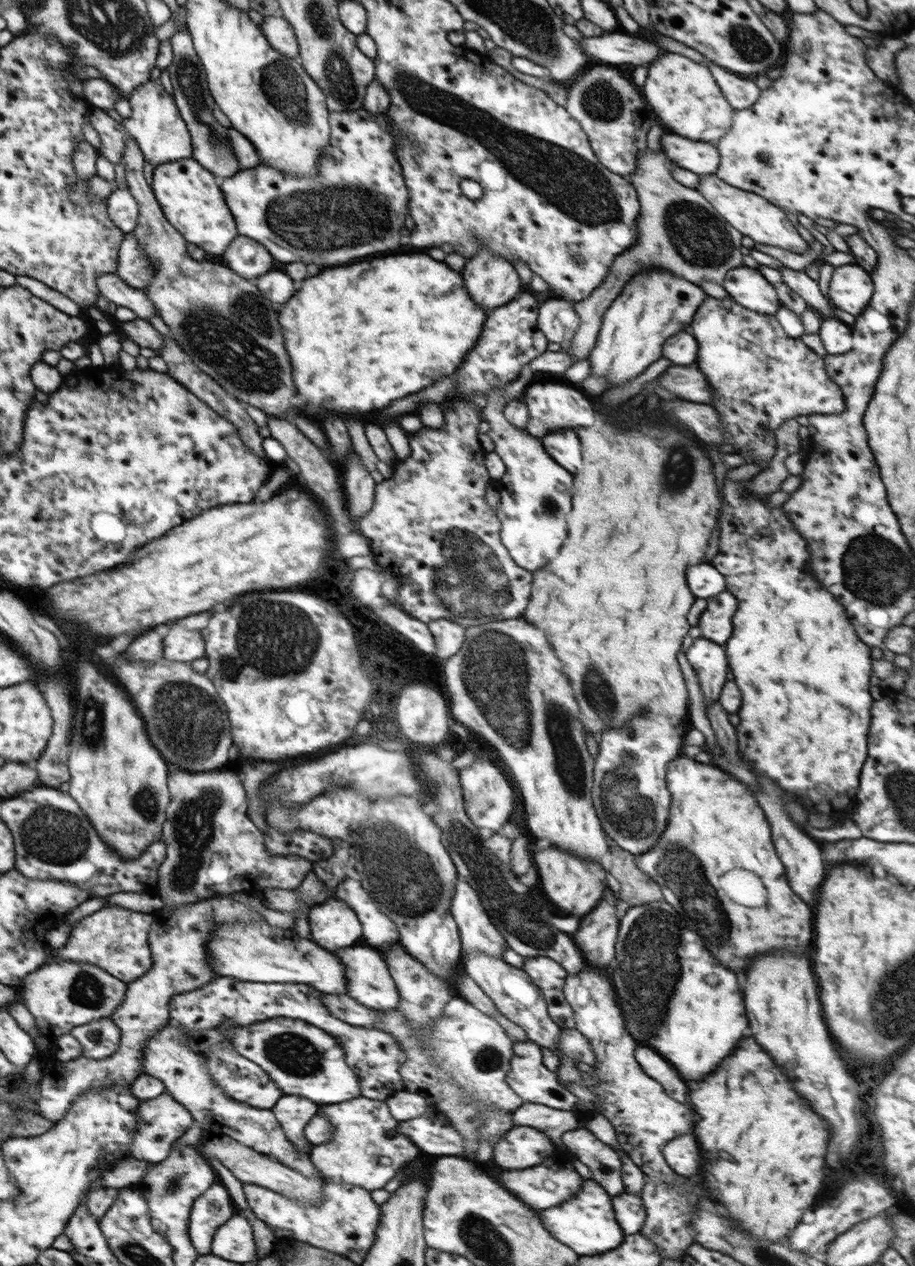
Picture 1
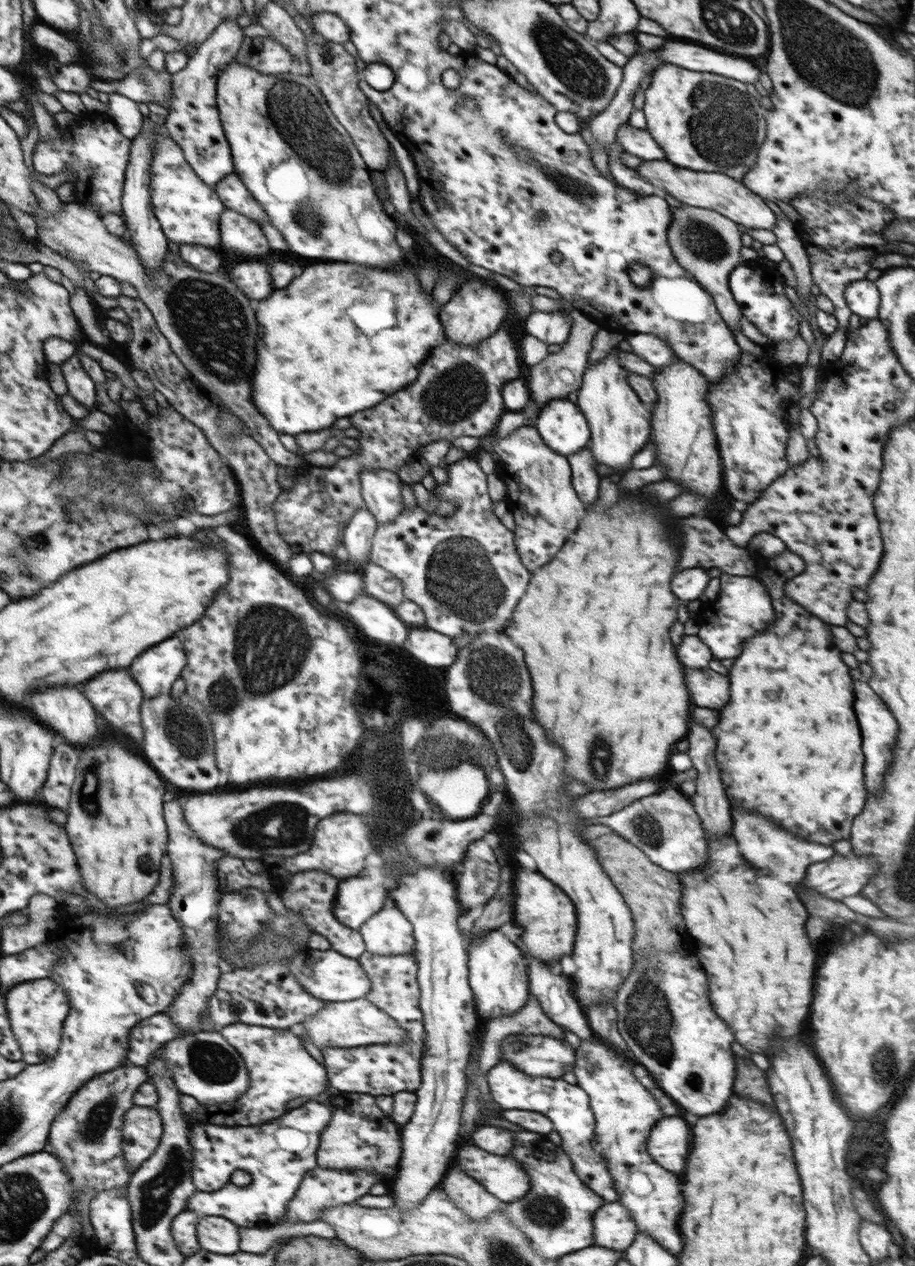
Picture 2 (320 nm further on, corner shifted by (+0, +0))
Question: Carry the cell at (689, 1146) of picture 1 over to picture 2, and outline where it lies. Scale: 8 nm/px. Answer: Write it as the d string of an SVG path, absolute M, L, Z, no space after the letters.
M662 1117L654 1126L650 1129L650 1134L646 1143L648 1154L662 1167L668 1170L668 1172L682 1172L684 1166L686 1166L686 1158L690 1156L689 1150L691 1149L691 1123L686 1124L682 1118L668 1118Z

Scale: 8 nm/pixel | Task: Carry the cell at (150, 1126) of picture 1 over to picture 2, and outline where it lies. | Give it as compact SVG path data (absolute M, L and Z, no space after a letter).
M134 1106L123 1118L122 1150L133 1172L154 1154L163 1135L163 1120L158 1110Z

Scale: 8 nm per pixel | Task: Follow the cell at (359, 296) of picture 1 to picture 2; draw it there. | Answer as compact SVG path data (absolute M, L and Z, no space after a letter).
M346 262L312 264L300 278L294 278L284 292L274 290L258 304L256 320L262 326L262 334L256 350L258 364L251 395L254 407L276 432L296 436L330 428L338 418L376 406L390 396L388 392L396 392L414 382L430 350L445 342L438 308L432 296L420 290L414 278L416 269L405 264L397 268L392 272L366 268L362 272L360 266Z

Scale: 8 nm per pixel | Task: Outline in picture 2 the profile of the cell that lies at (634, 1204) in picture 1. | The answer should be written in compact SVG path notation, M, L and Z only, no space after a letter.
M618 1201L604 1203L593 1216L593 1237L596 1245L610 1250L626 1250L638 1230L628 1208Z

